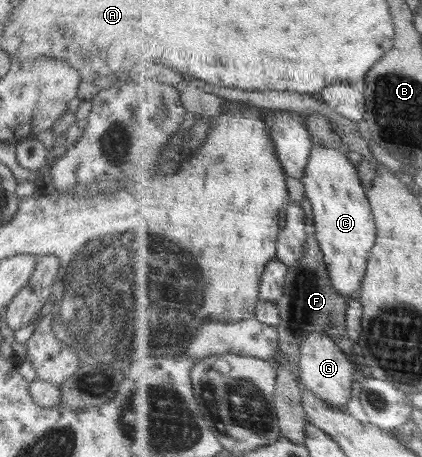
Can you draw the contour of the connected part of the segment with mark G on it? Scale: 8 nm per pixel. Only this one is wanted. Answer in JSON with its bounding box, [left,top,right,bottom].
[297,332,355,411]

